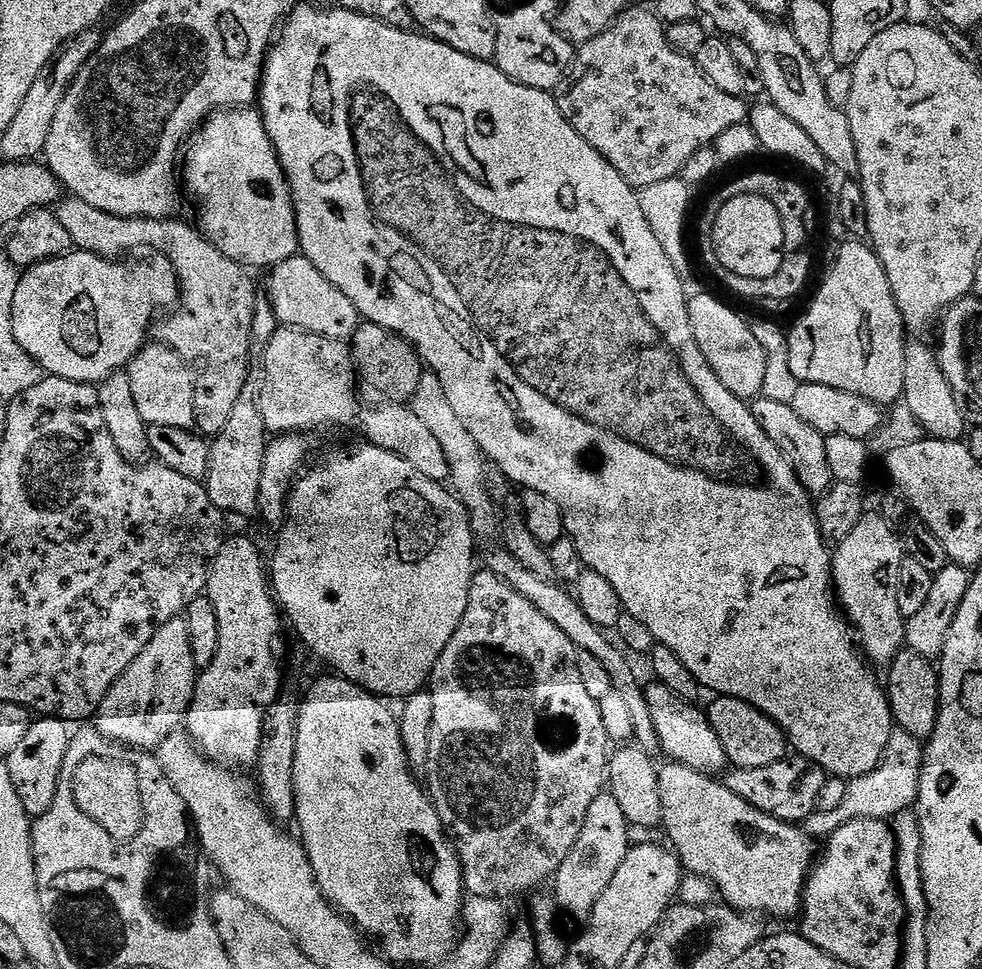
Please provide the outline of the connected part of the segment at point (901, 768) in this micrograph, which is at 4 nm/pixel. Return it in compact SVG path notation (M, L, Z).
M893 727L890 742L884 751L884 758L879 766L870 770L870 774L851 777L846 798L842 798L842 806L829 812L815 811L802 821L804 833L820 842L838 826L846 826L846 822L855 820L882 820L891 822L898 814L915 809L918 798L918 782L924 765L925 745L914 734L906 734L906 730Z

